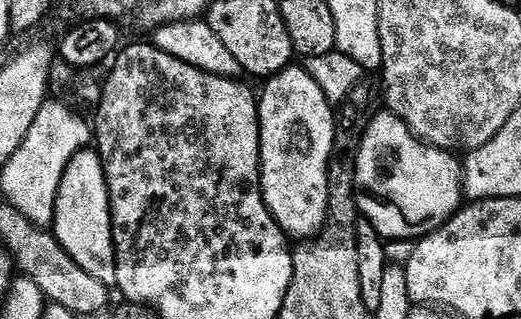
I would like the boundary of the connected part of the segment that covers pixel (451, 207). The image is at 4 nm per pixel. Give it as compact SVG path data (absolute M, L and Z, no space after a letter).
M381 111L368 125L364 138L360 141L360 150L356 153L354 184L356 206L363 216L368 217L381 238L393 237L396 241L408 241L428 236L440 229L461 208L462 165L455 161L451 152L425 145L399 121L394 114Z

